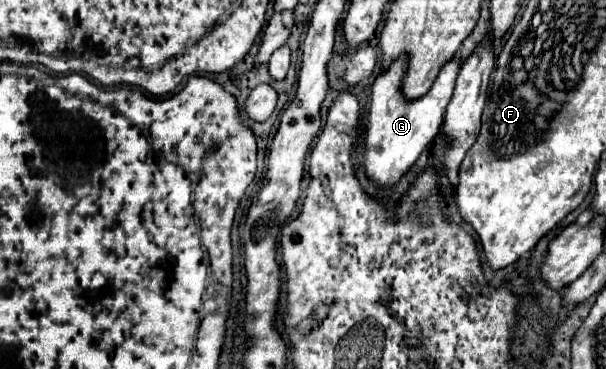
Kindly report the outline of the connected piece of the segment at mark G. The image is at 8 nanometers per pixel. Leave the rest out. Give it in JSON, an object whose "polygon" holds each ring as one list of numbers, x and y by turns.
{"polygon":[[400,58,396,60,388,72,382,72,374,80,372,88,372,104,368,110,366,120,366,154,364,154,364,172,366,176,384,190,392,190,400,178,414,166,422,150,436,138,440,132,440,124,446,112,446,106,452,98,456,76,460,62,450,60,438,74,436,82,428,90,426,96,418,100,404,100,400,94,400,78,404,76,406,62]]}

